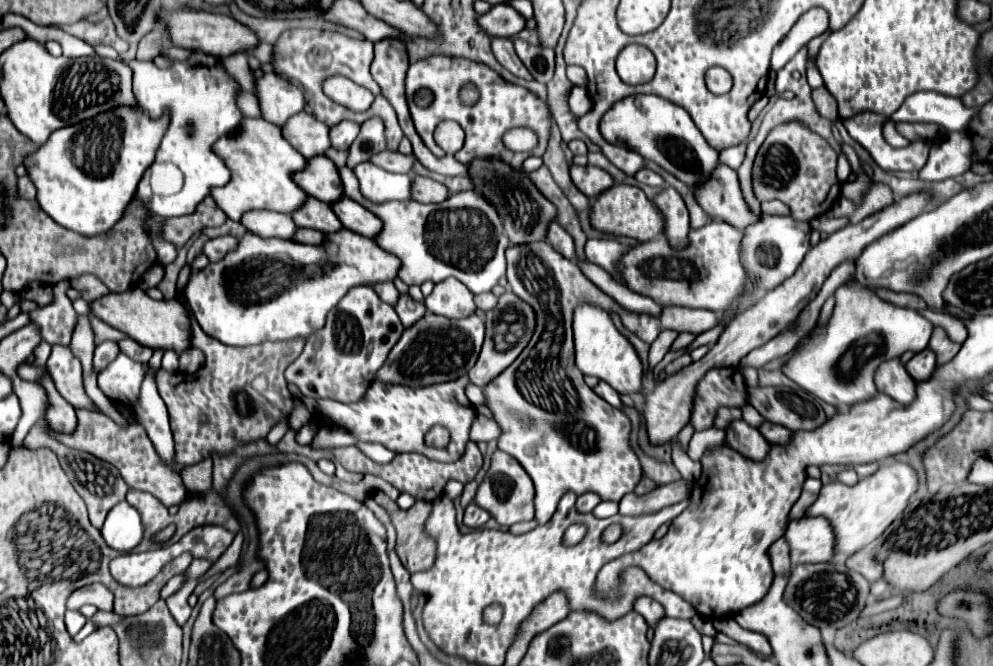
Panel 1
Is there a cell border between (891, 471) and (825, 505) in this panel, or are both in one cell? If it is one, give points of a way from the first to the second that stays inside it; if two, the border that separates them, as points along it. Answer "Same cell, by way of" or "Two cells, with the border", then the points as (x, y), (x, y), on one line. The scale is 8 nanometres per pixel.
Same cell, by way of (837, 500)

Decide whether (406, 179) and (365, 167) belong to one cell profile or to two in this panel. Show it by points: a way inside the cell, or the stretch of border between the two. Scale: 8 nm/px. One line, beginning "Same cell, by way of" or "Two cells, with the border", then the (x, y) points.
Same cell, by way of (403, 181)

